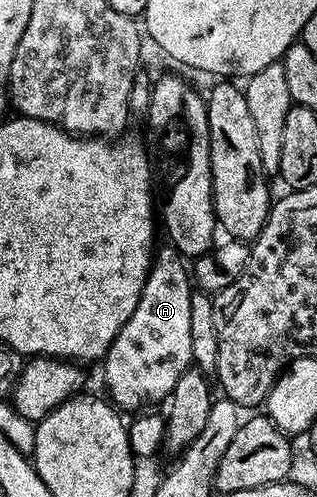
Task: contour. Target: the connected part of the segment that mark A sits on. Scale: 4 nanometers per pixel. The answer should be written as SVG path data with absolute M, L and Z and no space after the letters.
M170 244L160 245L154 251L151 271L147 273L137 308L108 348L107 357L102 359L103 378L107 381L106 393L120 411L139 412L150 407L147 406L150 402L170 399L177 380L181 380L183 373L192 369L189 300L193 293L193 278L188 267L186 270L183 265L183 255Z

